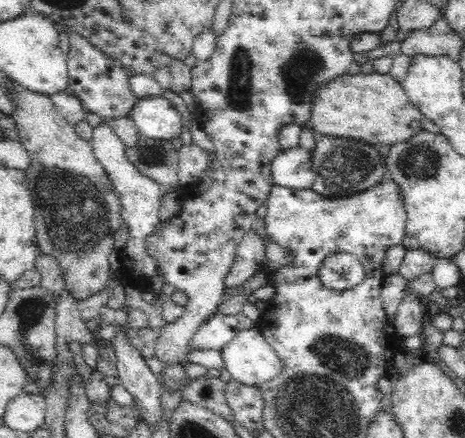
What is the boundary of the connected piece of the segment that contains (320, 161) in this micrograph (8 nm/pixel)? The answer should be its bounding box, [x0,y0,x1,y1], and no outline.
[310,136,387,196]

